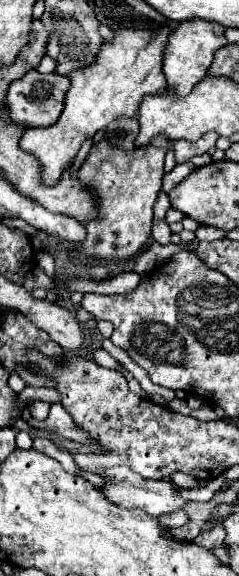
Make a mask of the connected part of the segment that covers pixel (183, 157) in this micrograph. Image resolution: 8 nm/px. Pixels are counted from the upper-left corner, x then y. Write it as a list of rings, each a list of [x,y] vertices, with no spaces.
[[[207,132],[207,134],[203,134],[197,140],[179,140],[179,142],[173,142],[173,150],[175,150],[177,162],[187,162],[193,156],[199,156],[199,154],[207,152],[209,148],[215,146],[217,138],[219,138],[219,134]]]

